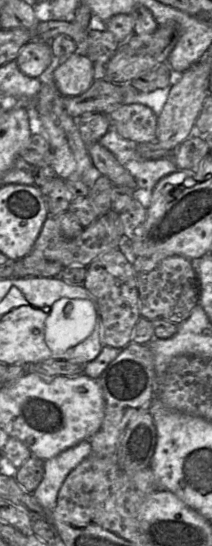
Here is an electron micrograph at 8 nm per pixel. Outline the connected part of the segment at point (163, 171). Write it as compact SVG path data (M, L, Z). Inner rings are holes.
M110 128L98 142L116 157L145 193L150 194L163 177L178 170L172 158L142 158L137 151L138 144L122 137L114 128Z

